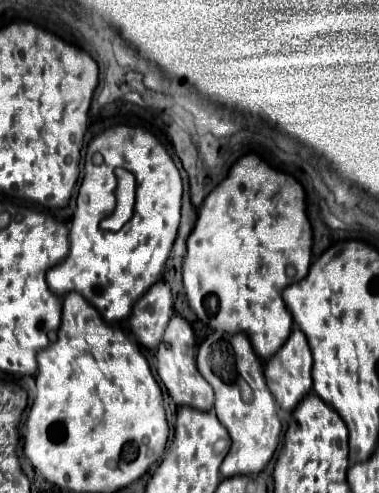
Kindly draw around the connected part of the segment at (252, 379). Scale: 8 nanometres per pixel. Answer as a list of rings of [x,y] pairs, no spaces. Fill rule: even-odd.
[[[213,331],[201,345],[197,353],[197,367],[201,375],[207,379],[207,383],[215,391],[215,415],[225,425],[231,437],[231,449],[221,465],[221,475],[253,475],[265,469],[265,465],[271,461],[281,433],[281,423],[275,411],[275,399],[271,391],[265,385],[263,375],[263,363],[253,351],[247,335],[229,335],[223,331]],[[233,361],[233,363],[227,363]],[[239,377],[247,381],[247,385],[253,391],[251,401],[241,399],[239,391]]]

